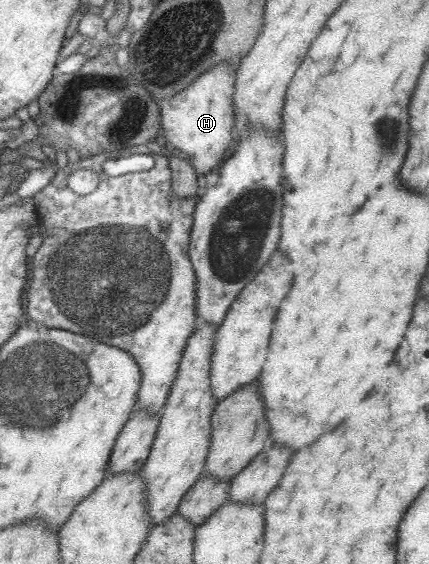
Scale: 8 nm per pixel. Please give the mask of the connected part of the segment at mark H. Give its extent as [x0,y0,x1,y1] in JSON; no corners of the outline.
[158,62,237,175]

